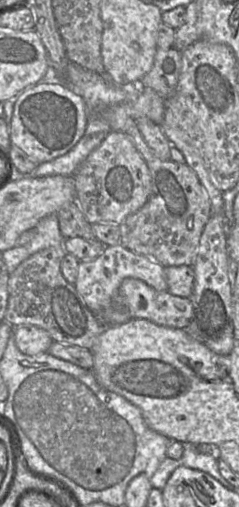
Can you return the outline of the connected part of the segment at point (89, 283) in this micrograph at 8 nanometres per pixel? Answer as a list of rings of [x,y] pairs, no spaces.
[[[120,244],[105,246],[102,254],[96,259],[80,261],[74,286],[88,308],[94,314],[97,314],[102,312],[115,299],[121,283],[126,278],[140,279],[157,291],[167,291],[168,284],[164,268],[154,259],[134,253]]]

